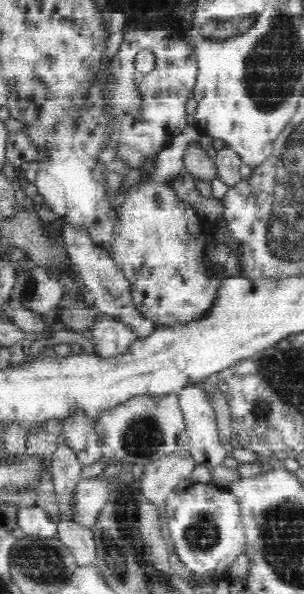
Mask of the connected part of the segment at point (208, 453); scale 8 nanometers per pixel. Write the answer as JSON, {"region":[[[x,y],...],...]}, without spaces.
{"region":[[[199,386],[184,387],[179,404],[186,425],[185,440],[191,456],[209,469],[223,465],[229,456],[222,446],[215,411]]]}

